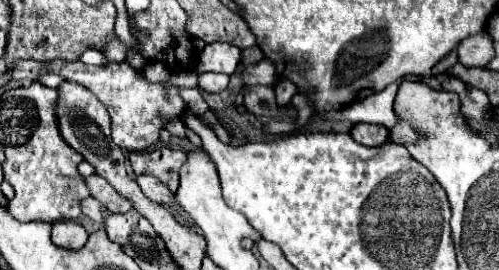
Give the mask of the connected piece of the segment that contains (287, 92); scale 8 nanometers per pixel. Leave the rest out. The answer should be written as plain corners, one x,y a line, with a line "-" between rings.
279,80
277,84
275,84
275,92
277,92
277,104
279,106
287,106
289,104
289,100
299,92
299,88
291,82
291,80

